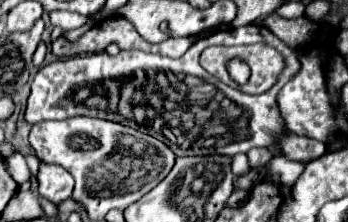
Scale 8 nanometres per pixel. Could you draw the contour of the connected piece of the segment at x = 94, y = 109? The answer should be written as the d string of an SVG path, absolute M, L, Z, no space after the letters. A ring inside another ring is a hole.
M240 26L198 38L184 56L166 58L158 54L146 54L142 50L120 50L118 56L82 54L66 60L54 60L38 70L32 80L32 92L26 108L26 122L38 124L42 120L66 120L70 116L90 116L114 120L140 132L146 132L162 140L176 156L206 156L224 154L236 156L250 148L272 148L278 134L284 130L284 122L276 94L300 68L298 56L290 46L282 44L264 26ZM264 42L276 48L286 60L278 84L264 94L242 94L200 66L200 52L212 45L226 47L251 45Z

